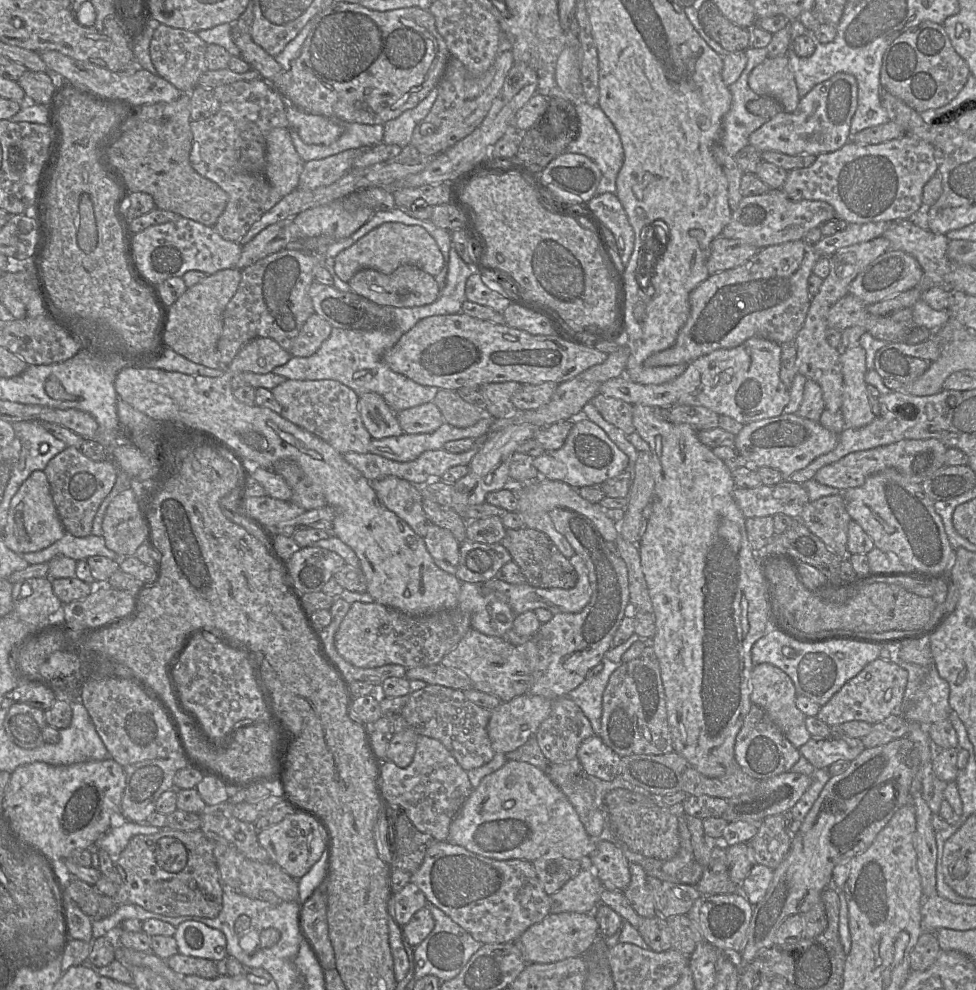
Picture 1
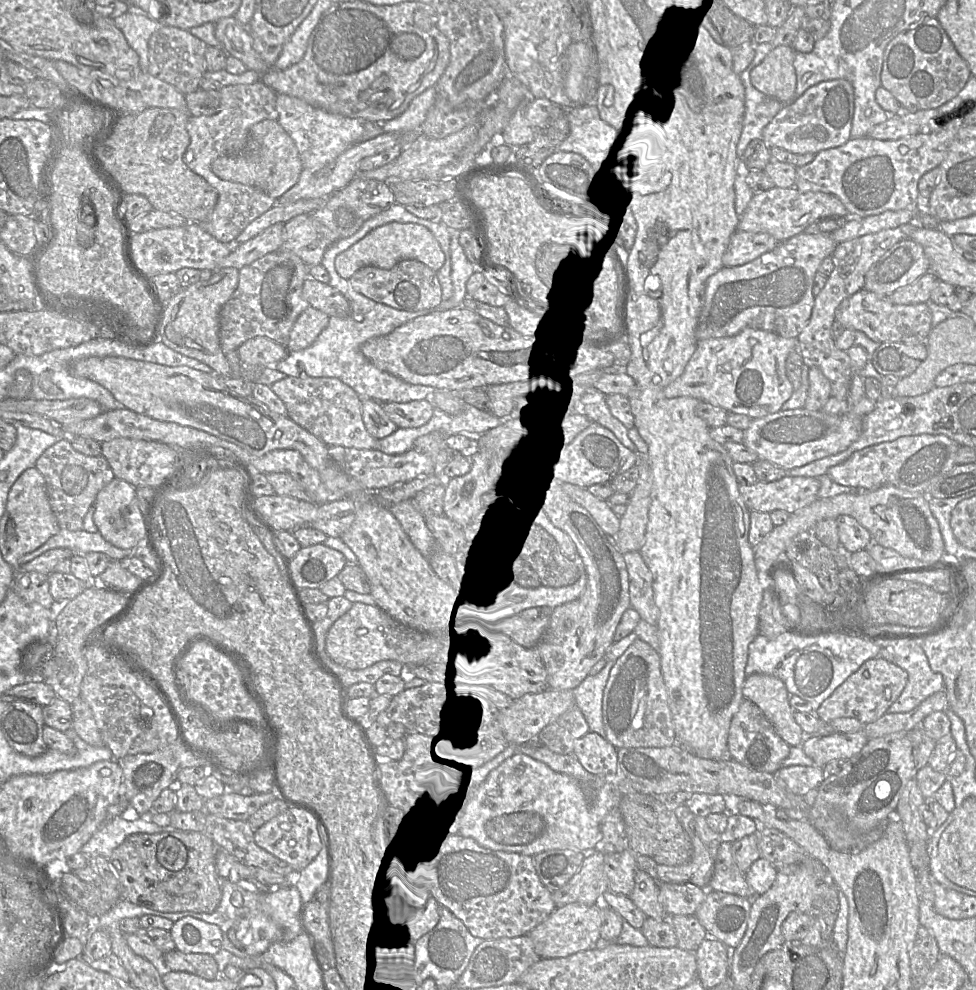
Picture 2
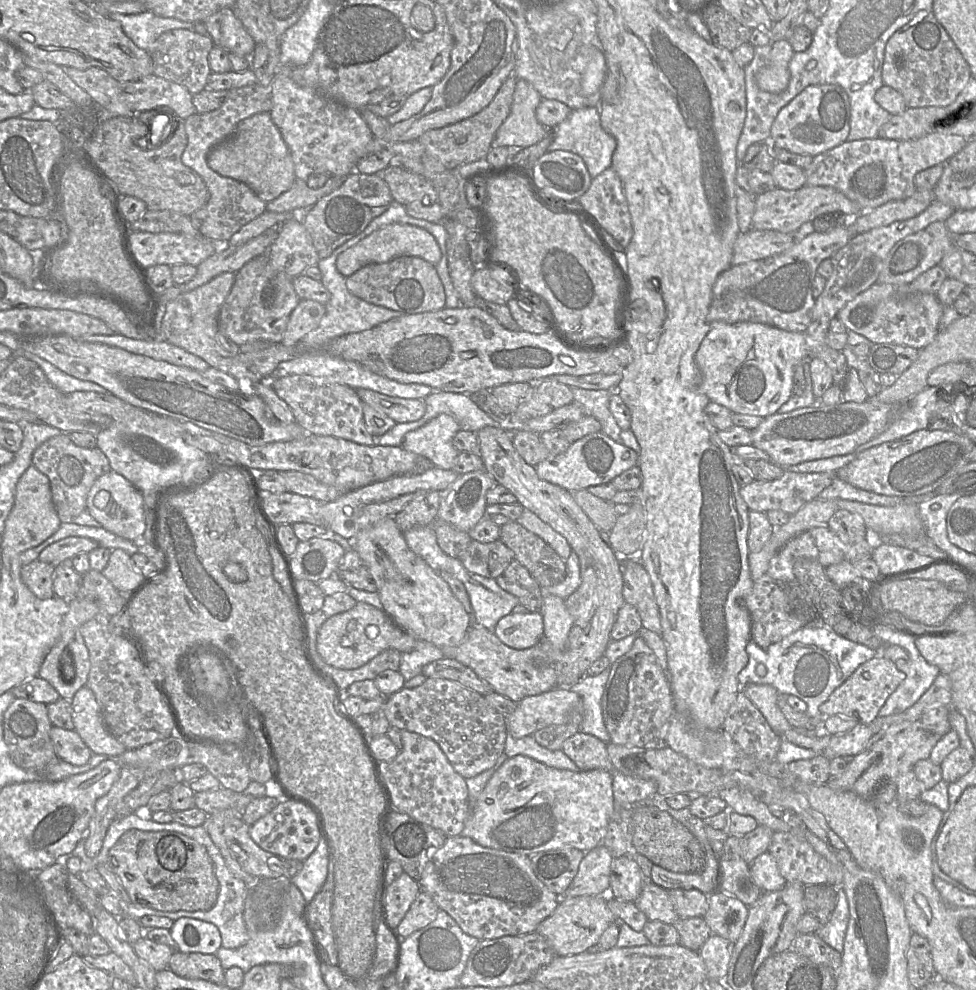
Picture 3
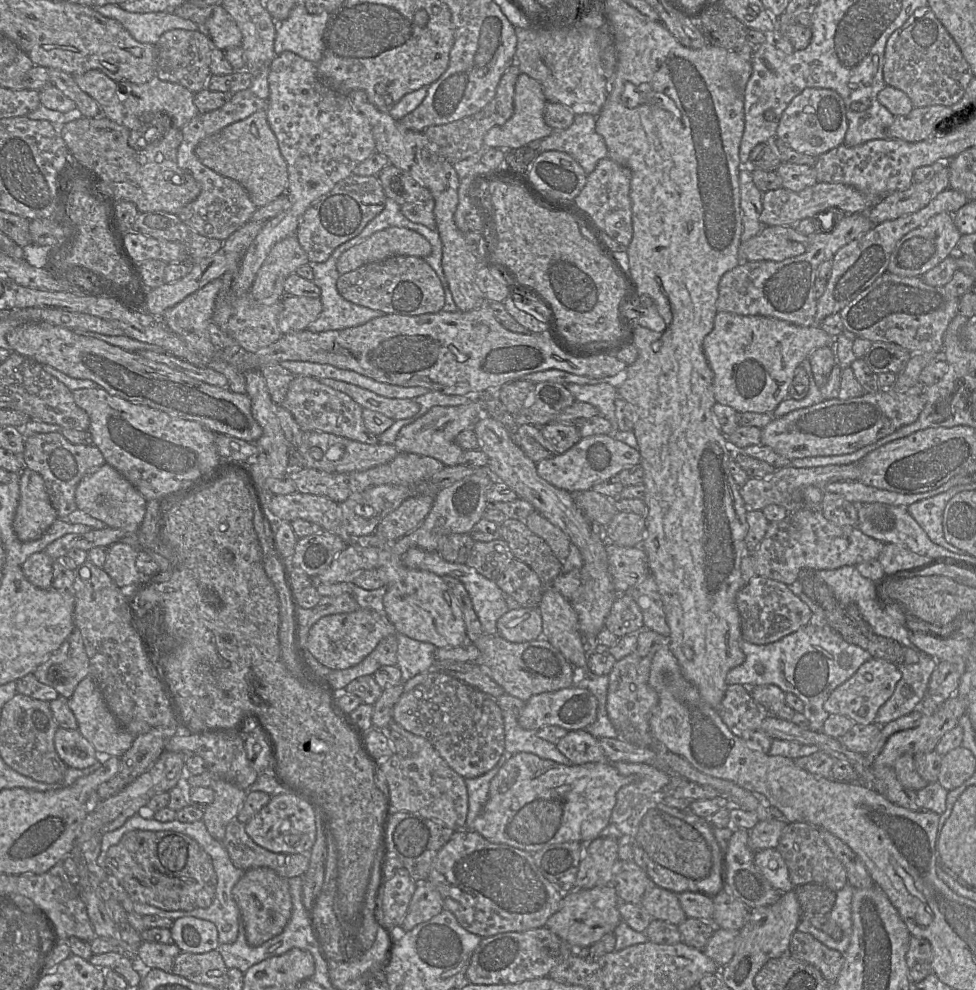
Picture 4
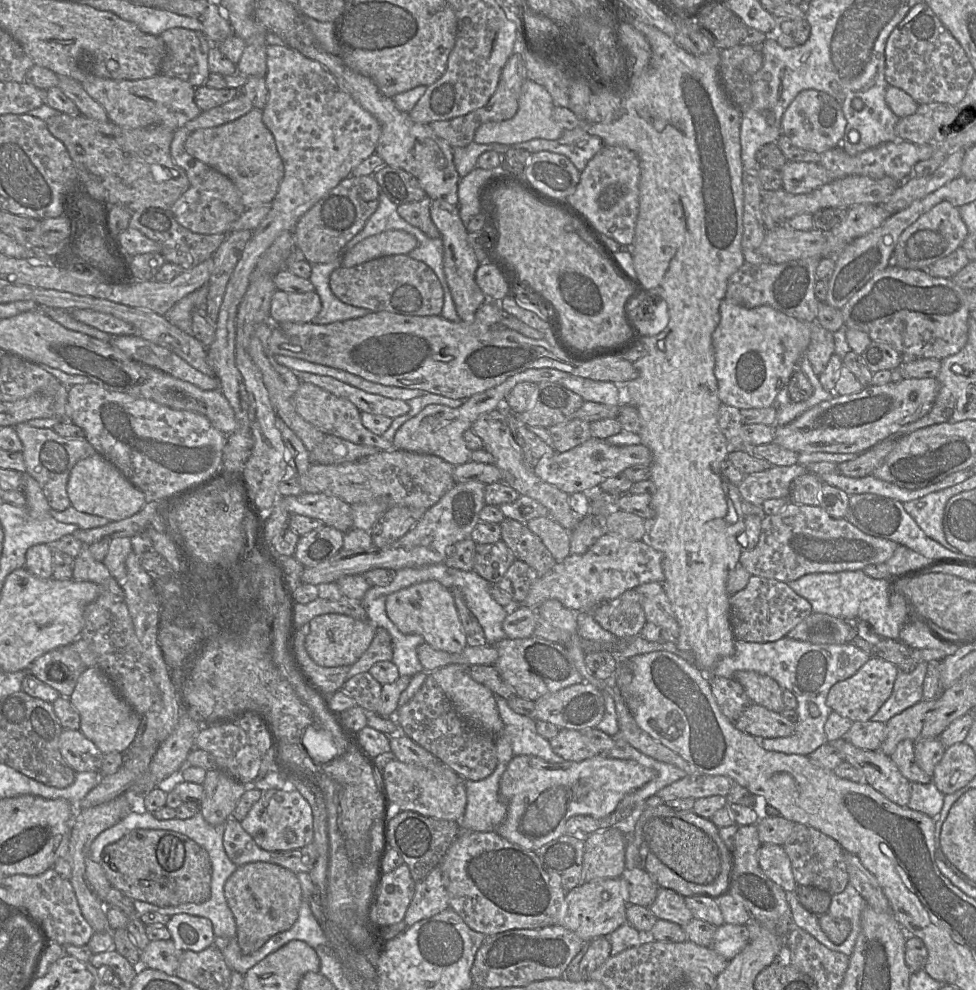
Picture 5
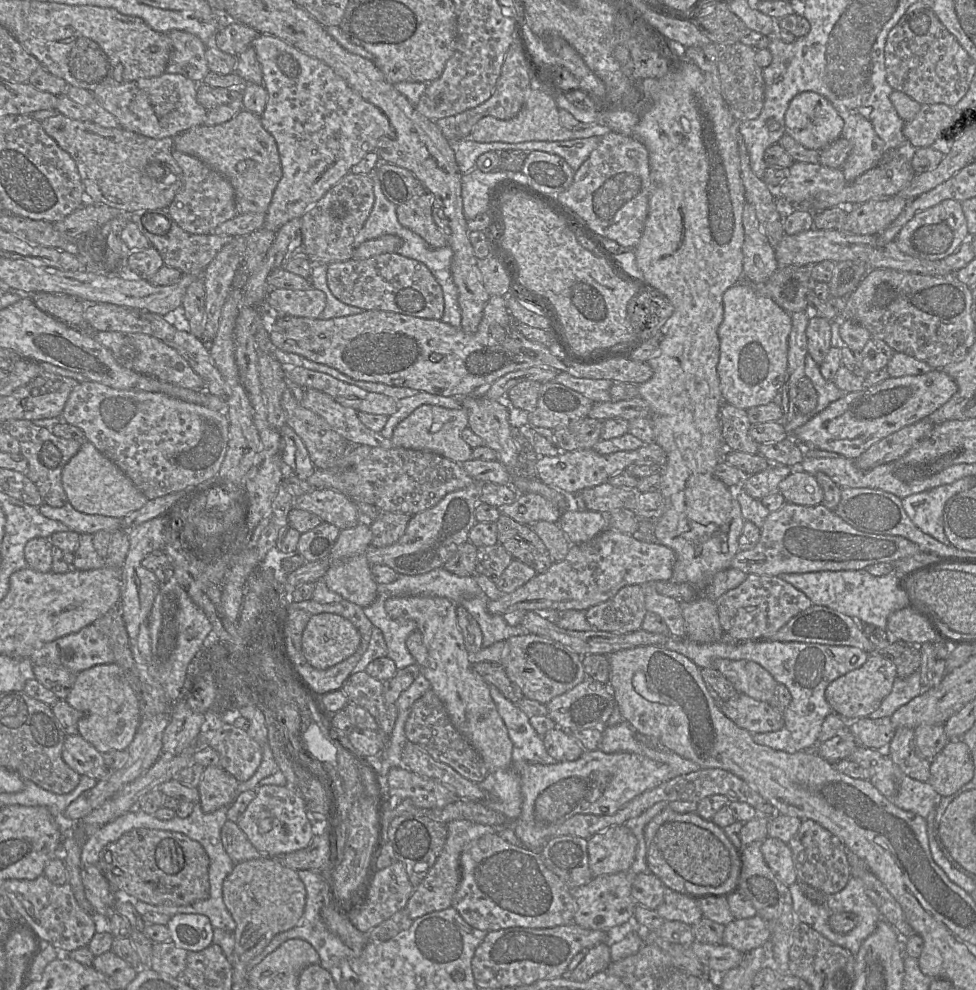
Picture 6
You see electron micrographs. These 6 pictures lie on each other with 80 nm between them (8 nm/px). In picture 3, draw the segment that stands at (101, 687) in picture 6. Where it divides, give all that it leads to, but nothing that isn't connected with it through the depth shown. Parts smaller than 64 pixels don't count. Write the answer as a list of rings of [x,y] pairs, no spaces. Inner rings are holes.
[[[82,686],[71,700],[74,730],[92,753],[116,758],[127,749],[106,728],[94,693]]]

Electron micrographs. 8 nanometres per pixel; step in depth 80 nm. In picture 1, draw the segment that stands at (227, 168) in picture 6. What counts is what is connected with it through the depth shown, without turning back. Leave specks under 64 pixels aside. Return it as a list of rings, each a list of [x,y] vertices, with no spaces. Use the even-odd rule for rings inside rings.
[[[273,128],[266,135],[265,177],[284,197],[298,188],[305,162],[297,153],[288,128]]]

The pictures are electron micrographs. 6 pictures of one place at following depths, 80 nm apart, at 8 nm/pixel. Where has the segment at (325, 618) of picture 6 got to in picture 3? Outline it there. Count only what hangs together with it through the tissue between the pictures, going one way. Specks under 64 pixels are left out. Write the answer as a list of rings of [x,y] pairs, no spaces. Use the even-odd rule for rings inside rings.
[[[357,602],[355,607],[327,619],[317,634],[316,649],[323,661],[338,669],[357,669],[386,649],[409,653],[417,640],[399,628],[383,610]]]

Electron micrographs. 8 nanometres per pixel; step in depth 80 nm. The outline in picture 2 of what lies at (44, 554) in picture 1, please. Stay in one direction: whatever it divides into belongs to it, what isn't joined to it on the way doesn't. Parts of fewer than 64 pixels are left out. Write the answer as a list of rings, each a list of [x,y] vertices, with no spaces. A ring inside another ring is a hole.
[[[61,529],[58,534],[49,538],[41,547],[23,555],[19,559],[19,565],[31,562],[36,557],[54,548],[68,548],[81,555],[86,555],[90,552],[100,552],[108,555],[112,560],[118,561],[128,556],[134,556],[133,550],[115,547],[106,541],[100,532],[90,533],[85,530],[70,531]]]

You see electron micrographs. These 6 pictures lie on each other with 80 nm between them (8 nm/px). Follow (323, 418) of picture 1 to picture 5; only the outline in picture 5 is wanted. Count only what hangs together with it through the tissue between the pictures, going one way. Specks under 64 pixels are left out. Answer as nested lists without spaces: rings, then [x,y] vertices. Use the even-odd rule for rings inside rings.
[[[301,382],[293,397],[296,412],[307,422],[324,432],[355,444],[376,447],[379,451],[393,449],[393,443],[368,430],[361,421],[361,411],[349,400],[307,382]]]

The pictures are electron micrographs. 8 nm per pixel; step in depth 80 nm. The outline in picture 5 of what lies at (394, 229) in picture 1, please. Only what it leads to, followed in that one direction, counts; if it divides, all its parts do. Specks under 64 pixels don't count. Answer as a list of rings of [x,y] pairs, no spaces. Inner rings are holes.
[[[387,230],[368,237],[347,251],[341,266],[350,268],[362,263],[392,255],[408,255],[418,245],[415,236],[402,230]]]

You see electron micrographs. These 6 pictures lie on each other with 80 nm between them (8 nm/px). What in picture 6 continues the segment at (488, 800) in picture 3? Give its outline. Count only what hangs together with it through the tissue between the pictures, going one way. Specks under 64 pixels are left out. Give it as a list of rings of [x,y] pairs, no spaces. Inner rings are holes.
[[[599,749],[585,751],[577,760],[550,765],[512,761],[512,768],[520,775],[522,793],[521,814],[513,822],[512,829],[525,848],[538,851],[554,837],[557,828],[574,815],[613,815],[634,798],[671,779],[671,771],[666,764],[639,754],[604,753]]]

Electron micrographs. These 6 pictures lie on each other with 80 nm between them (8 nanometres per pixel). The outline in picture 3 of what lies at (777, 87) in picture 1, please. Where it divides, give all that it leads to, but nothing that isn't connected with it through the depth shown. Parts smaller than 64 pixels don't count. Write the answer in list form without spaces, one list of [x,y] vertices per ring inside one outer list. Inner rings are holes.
[[[789,41],[773,42],[767,63],[755,75],[757,85],[761,90],[774,94],[786,90],[790,81],[789,63],[794,53]]]

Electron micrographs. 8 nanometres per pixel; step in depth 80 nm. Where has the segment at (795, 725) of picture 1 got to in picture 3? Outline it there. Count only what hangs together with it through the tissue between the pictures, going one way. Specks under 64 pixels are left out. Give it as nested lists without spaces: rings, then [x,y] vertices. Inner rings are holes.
[[[750,684],[741,689],[777,734],[782,736],[792,728],[778,707],[777,699],[779,693],[774,687],[770,685]]]

